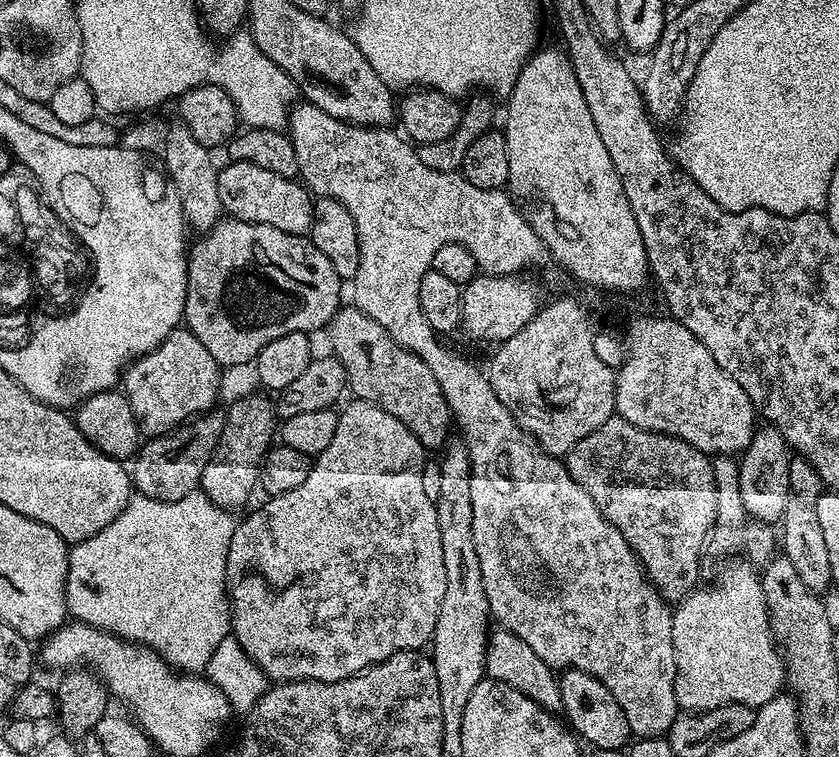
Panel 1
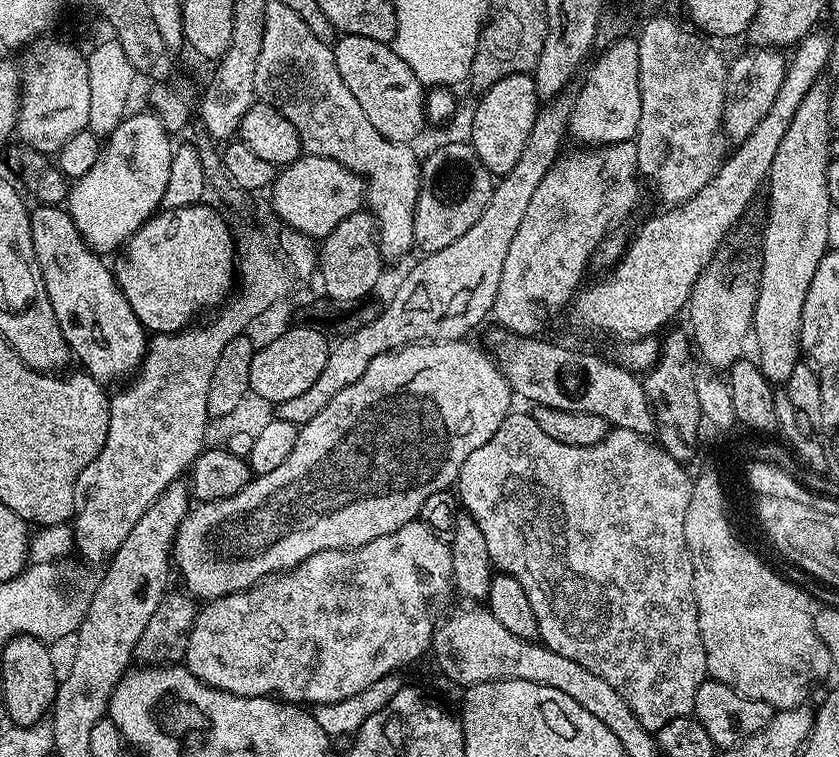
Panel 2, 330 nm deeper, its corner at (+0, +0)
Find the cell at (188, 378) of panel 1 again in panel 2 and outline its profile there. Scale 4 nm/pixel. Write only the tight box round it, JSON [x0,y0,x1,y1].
[30,204,150,386]

